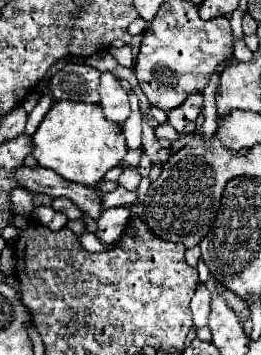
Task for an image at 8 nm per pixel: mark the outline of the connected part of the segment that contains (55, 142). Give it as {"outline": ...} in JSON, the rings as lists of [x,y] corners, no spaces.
{"outline":[[[54,101],[32,141],[32,155],[38,159],[40,167],[48,167],[60,177],[86,187],[94,187],[106,175],[106,171],[116,167],[128,153],[126,137],[120,125],[108,123],[102,107],[96,103]]]}

